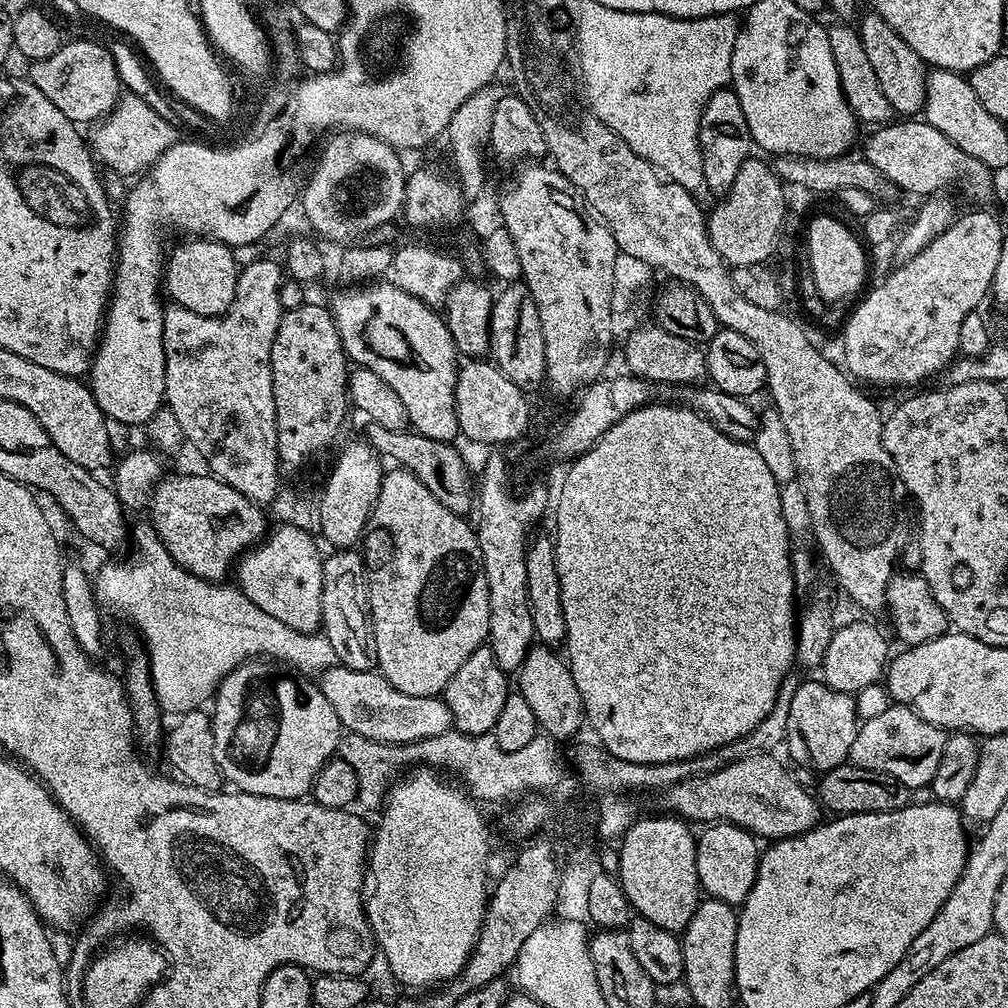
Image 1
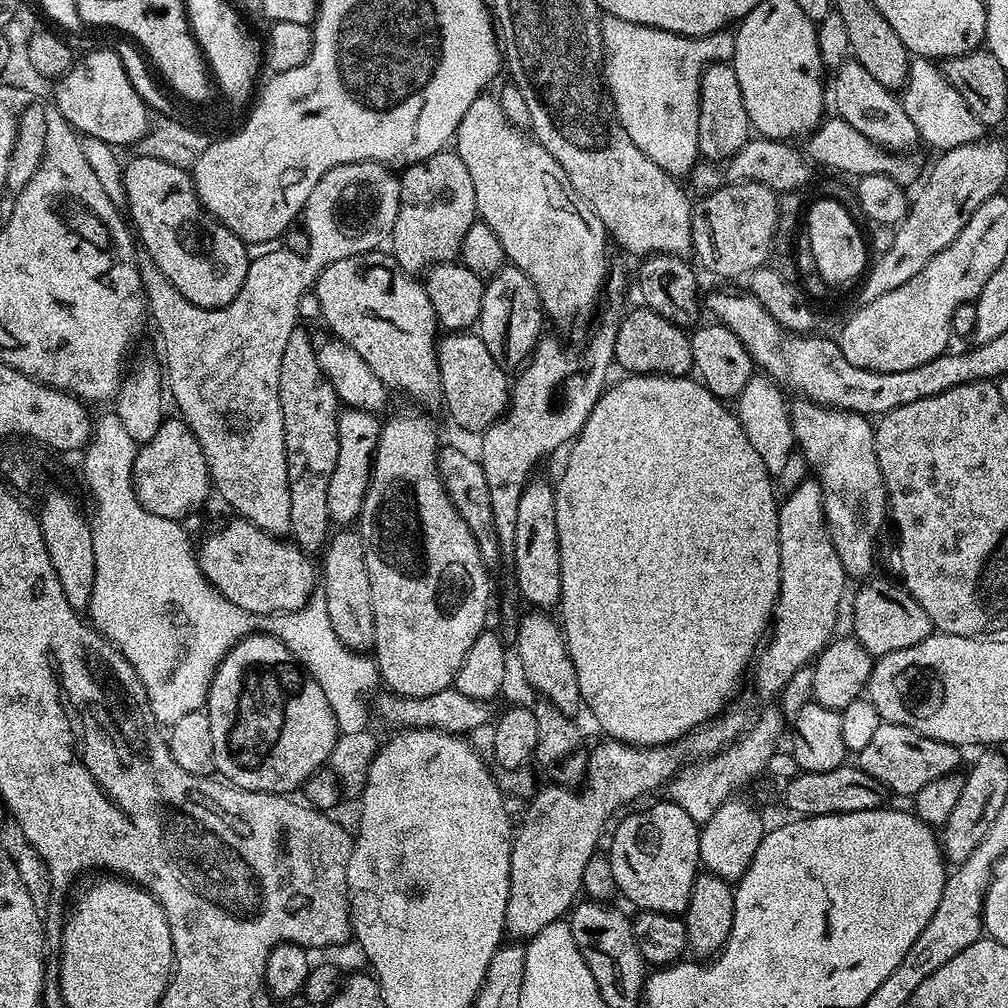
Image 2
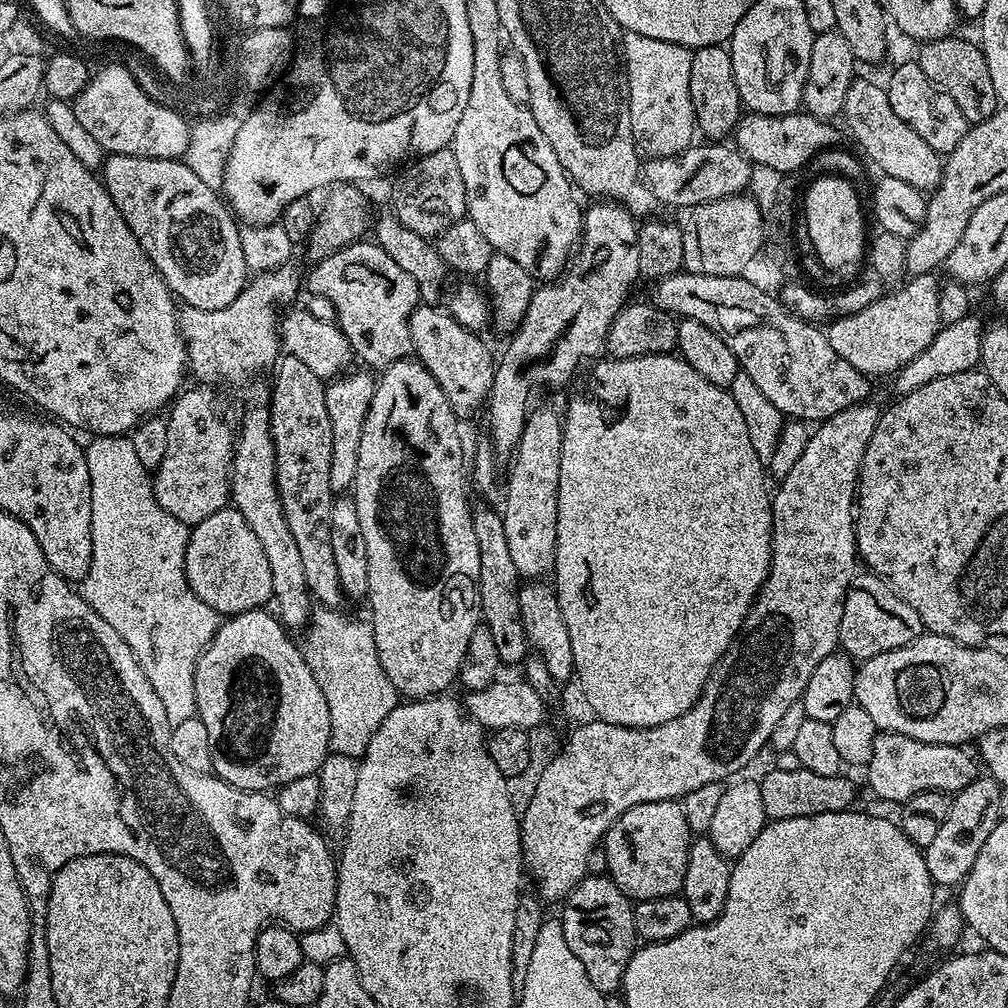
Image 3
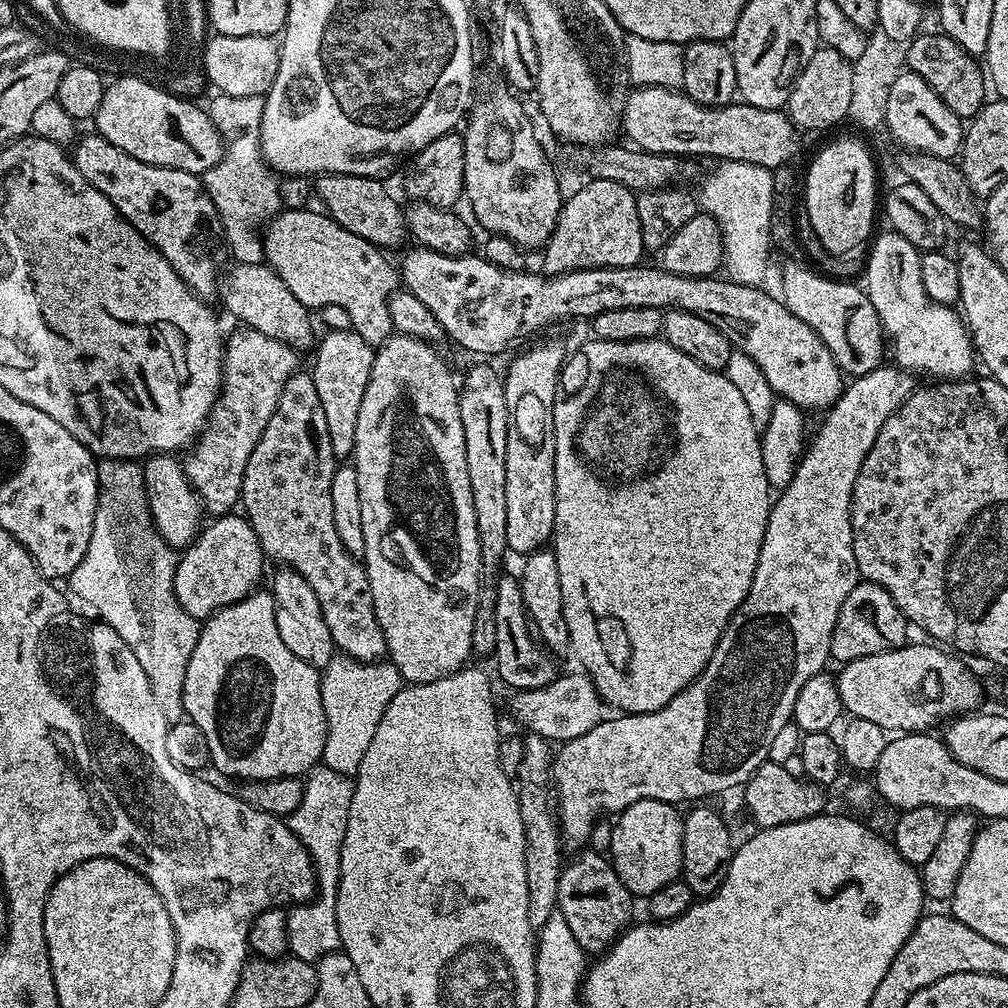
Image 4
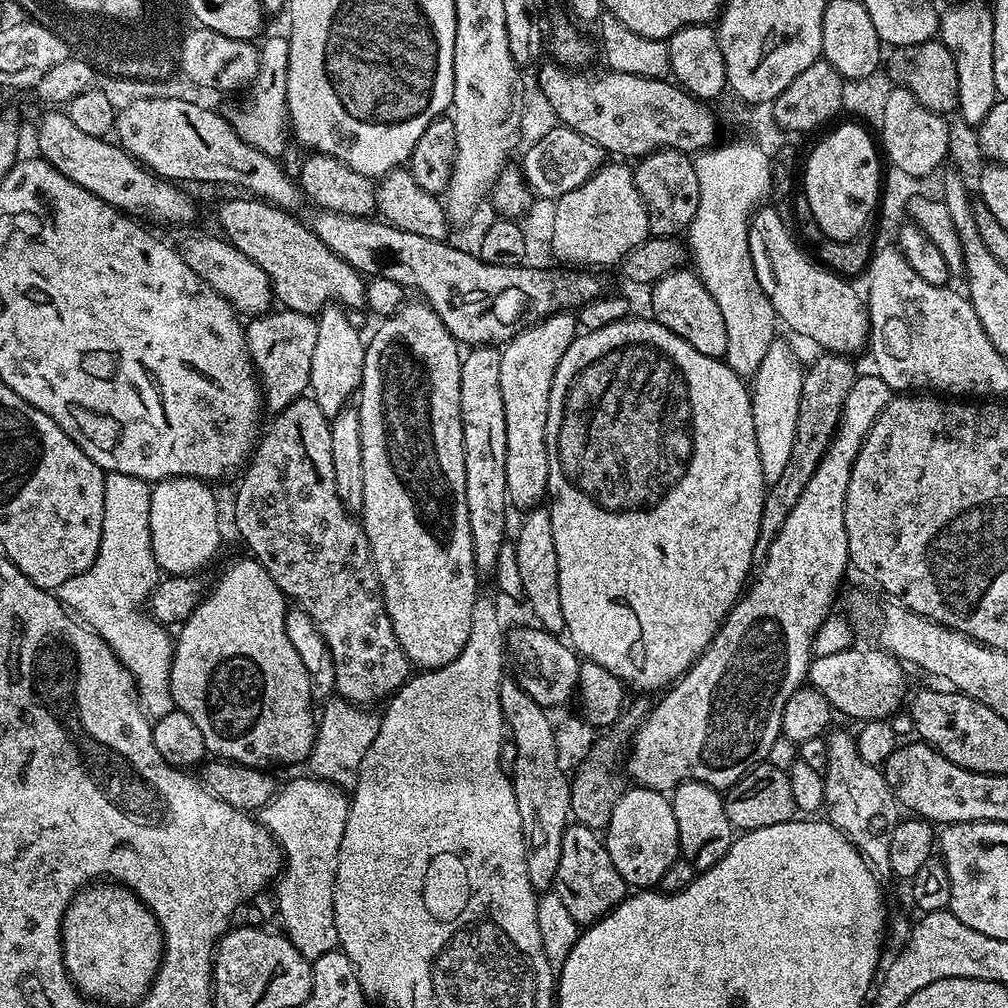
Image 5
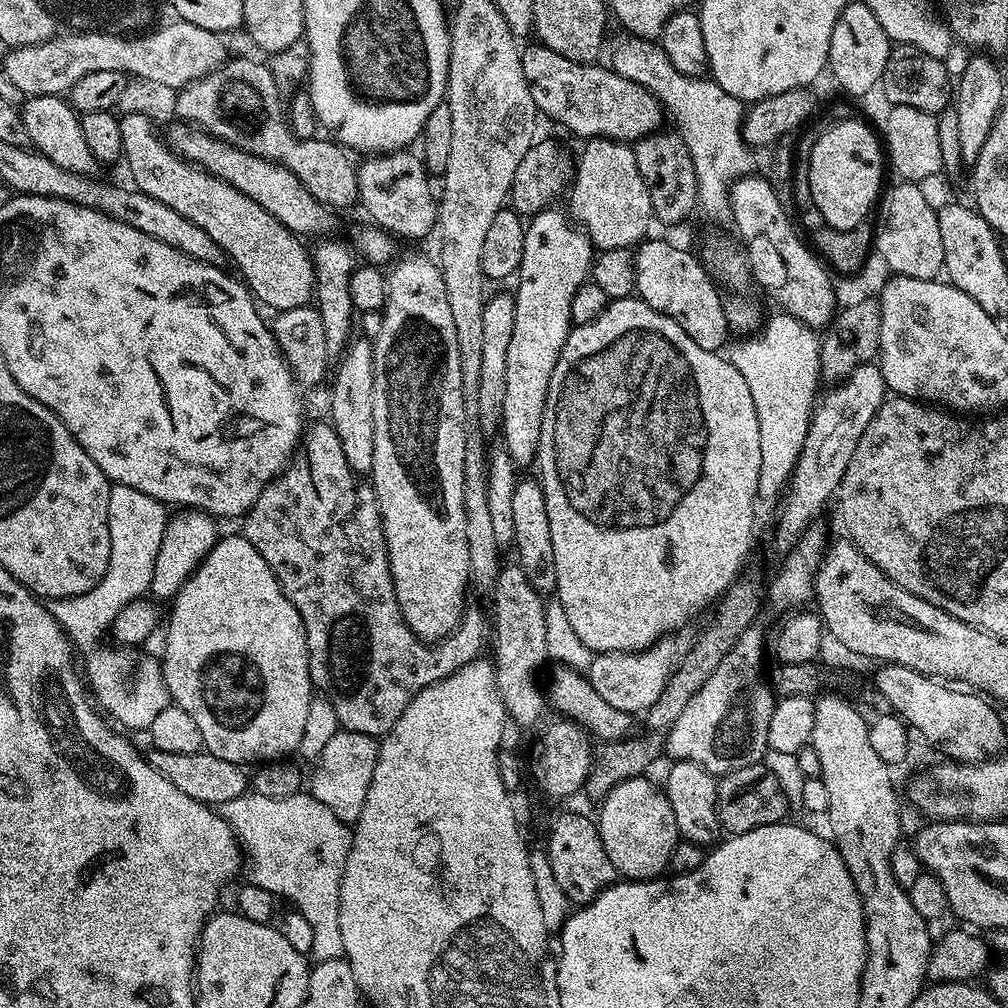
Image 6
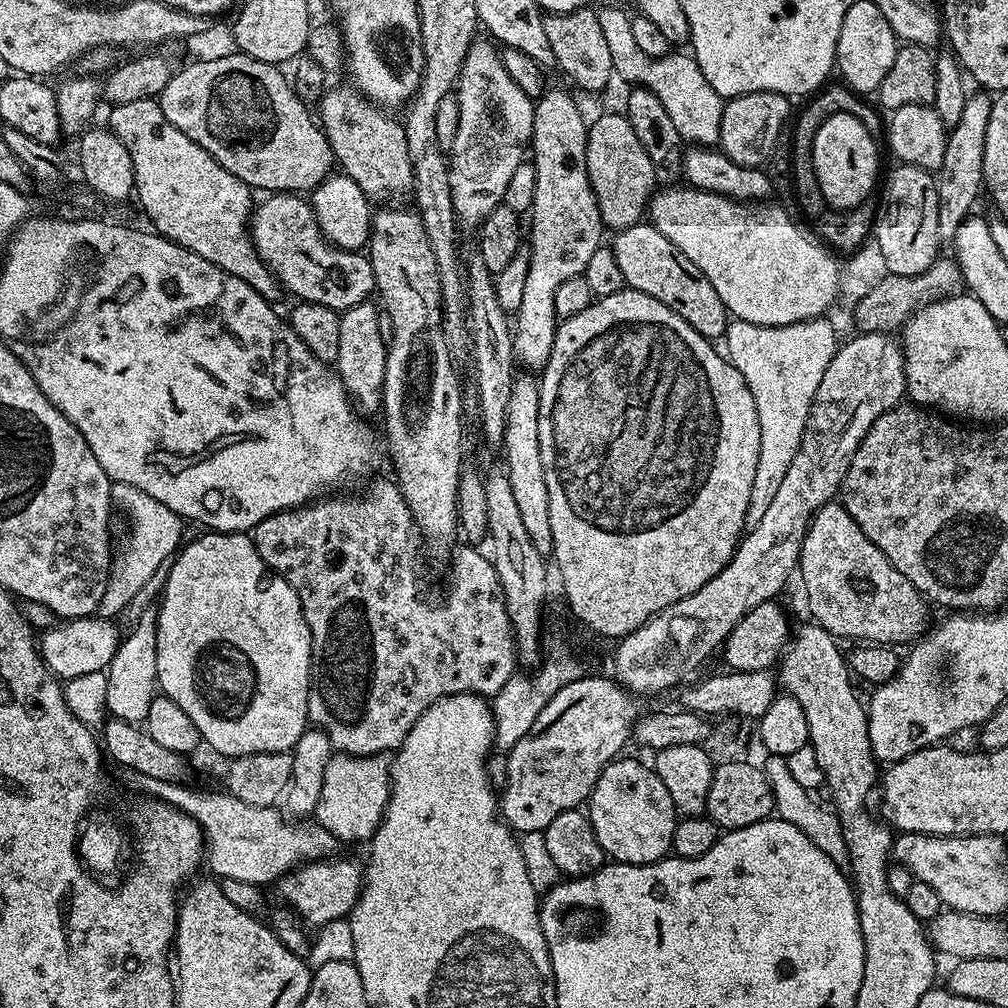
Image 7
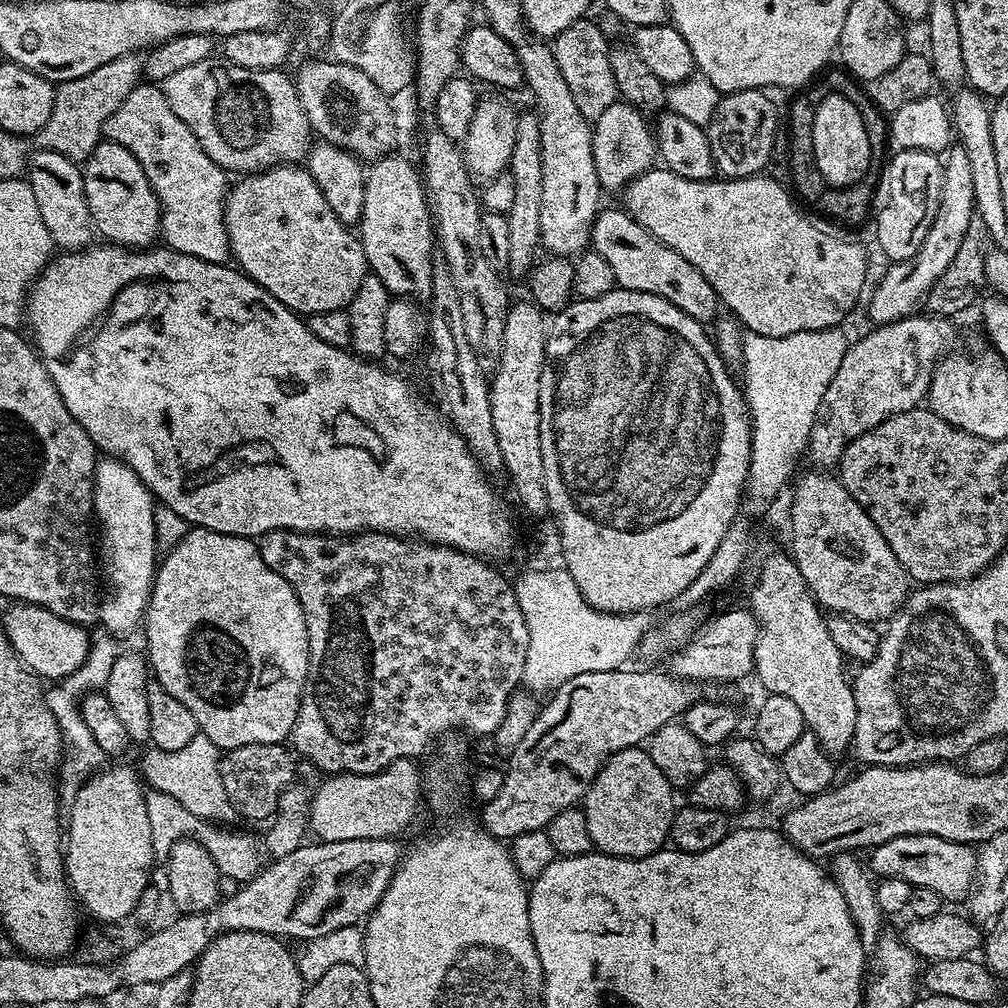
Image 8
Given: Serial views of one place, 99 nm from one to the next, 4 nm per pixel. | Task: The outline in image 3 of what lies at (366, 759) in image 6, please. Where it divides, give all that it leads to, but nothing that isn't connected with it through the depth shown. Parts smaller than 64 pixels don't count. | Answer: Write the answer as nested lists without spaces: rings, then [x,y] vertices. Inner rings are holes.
[[[313,607],[312,619],[302,632],[302,651],[330,710],[331,751],[360,758],[370,746],[374,730],[382,726],[382,718],[396,708],[398,693],[380,665],[371,623],[359,624],[341,614],[335,608]]]

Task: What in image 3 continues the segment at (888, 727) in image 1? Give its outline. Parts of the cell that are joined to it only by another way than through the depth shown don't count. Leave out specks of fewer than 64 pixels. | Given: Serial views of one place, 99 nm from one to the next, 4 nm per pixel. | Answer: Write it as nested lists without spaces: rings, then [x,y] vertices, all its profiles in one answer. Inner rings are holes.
[[[877,731],[874,738],[874,754],[866,765],[868,784],[880,800],[903,802],[919,792],[961,792],[978,775],[978,764],[964,753],[958,744],[922,742],[906,734]]]

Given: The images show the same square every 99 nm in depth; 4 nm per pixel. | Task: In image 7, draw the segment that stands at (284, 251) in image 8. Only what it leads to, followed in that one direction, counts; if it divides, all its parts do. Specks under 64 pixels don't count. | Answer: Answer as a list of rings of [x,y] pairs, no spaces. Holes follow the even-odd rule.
[[[278,192],[265,195],[263,198],[265,200],[255,205],[250,217],[250,239],[256,253],[262,258],[268,271],[276,277],[285,293],[293,292],[297,296],[295,299],[305,304],[321,304],[327,308],[343,310],[361,304],[376,292],[371,260],[359,251],[346,252],[328,243],[320,232],[311,203],[303,195]]]

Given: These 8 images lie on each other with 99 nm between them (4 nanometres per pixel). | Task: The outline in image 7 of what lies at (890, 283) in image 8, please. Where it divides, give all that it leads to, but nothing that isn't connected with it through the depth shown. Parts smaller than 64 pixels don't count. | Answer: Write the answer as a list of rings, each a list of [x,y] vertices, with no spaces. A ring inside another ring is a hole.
[[[969,95],[962,118],[948,133],[946,154],[942,154],[942,166],[936,176],[938,194],[938,234],[941,241],[951,242],[956,237],[958,226],[967,220],[976,198],[984,188],[984,155],[986,154],[986,122],[990,122],[992,100],[987,95]]]

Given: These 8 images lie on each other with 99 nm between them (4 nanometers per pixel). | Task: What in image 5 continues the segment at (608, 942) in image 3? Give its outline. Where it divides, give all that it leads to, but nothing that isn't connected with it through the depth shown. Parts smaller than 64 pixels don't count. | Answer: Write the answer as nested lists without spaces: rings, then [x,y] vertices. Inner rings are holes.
[[[572,822],[562,834],[562,858],[558,862],[554,891],[558,898],[562,898],[566,910],[570,910],[570,918],[574,918],[576,924],[587,926],[618,907],[629,895],[630,885],[618,870],[614,870],[614,862],[610,862],[601,833]]]

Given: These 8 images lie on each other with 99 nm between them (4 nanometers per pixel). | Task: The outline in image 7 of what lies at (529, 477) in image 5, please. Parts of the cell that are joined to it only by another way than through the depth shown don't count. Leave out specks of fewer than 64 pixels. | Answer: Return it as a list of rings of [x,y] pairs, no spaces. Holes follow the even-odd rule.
[[[552,88],[540,93],[535,101],[534,126],[532,127],[532,139],[530,141],[530,163],[536,169],[536,181],[534,182],[534,198],[530,209],[532,216],[532,229],[526,232],[526,247],[530,254],[530,266],[526,274],[526,287],[522,293],[522,306],[514,314],[513,350],[519,367],[524,370],[536,368],[543,370],[550,358],[550,350],[554,346],[556,325],[558,317],[554,310],[554,294],[558,292],[558,286],[575,276],[583,276],[586,270],[586,262],[602,246],[600,240],[606,235],[606,229],[598,202],[594,198],[594,192],[590,186],[588,171],[586,170],[586,138],[588,137],[589,121],[584,120],[576,100],[564,88]]]

